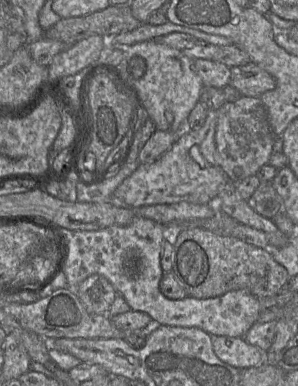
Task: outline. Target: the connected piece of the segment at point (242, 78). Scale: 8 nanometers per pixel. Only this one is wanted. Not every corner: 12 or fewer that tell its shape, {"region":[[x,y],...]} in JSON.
{"region":[[253,62],[230,68],[229,84],[260,97],[276,80]]}

